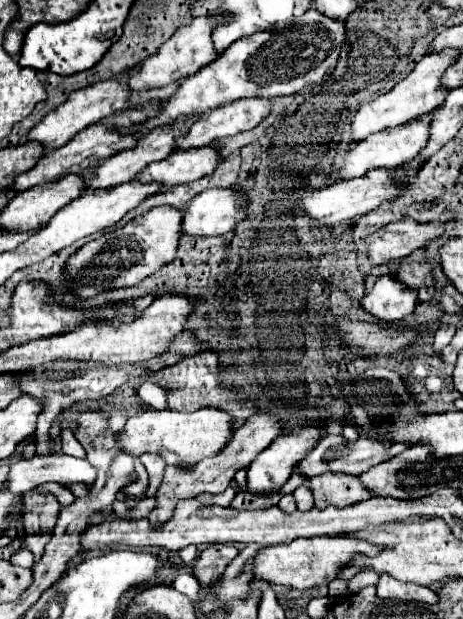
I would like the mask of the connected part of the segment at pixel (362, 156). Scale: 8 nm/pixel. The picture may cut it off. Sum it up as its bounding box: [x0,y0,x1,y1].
[338,113,432,179]

